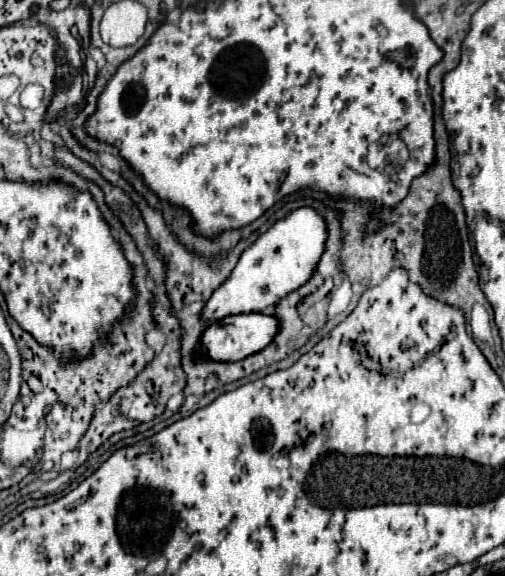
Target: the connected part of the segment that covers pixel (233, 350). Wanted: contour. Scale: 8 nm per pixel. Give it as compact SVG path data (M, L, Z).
M247 313L239 317L225 317L223 321L211 323L203 331L203 353L211 357L211 361L239 361L271 343L277 333L277 319L263 313Z

